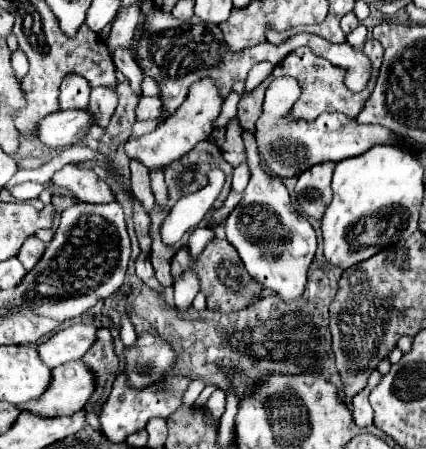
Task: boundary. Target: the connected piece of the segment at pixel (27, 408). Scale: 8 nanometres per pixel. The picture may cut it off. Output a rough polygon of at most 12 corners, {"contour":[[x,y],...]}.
{"contour":[[82,360],[54,368],[50,388],[16,404],[36,416],[70,416],[94,392]]}

